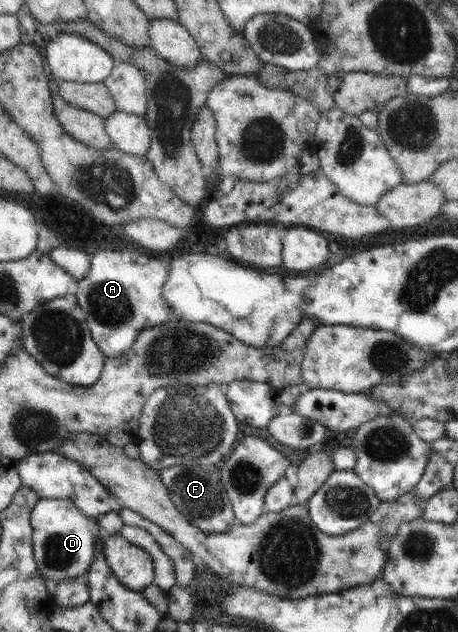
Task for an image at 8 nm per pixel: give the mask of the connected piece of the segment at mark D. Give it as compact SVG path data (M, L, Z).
M39 498L31 510L34 561L45 580L55 581L85 576L93 563L94 547L105 534L95 517L89 517L68 499Z

